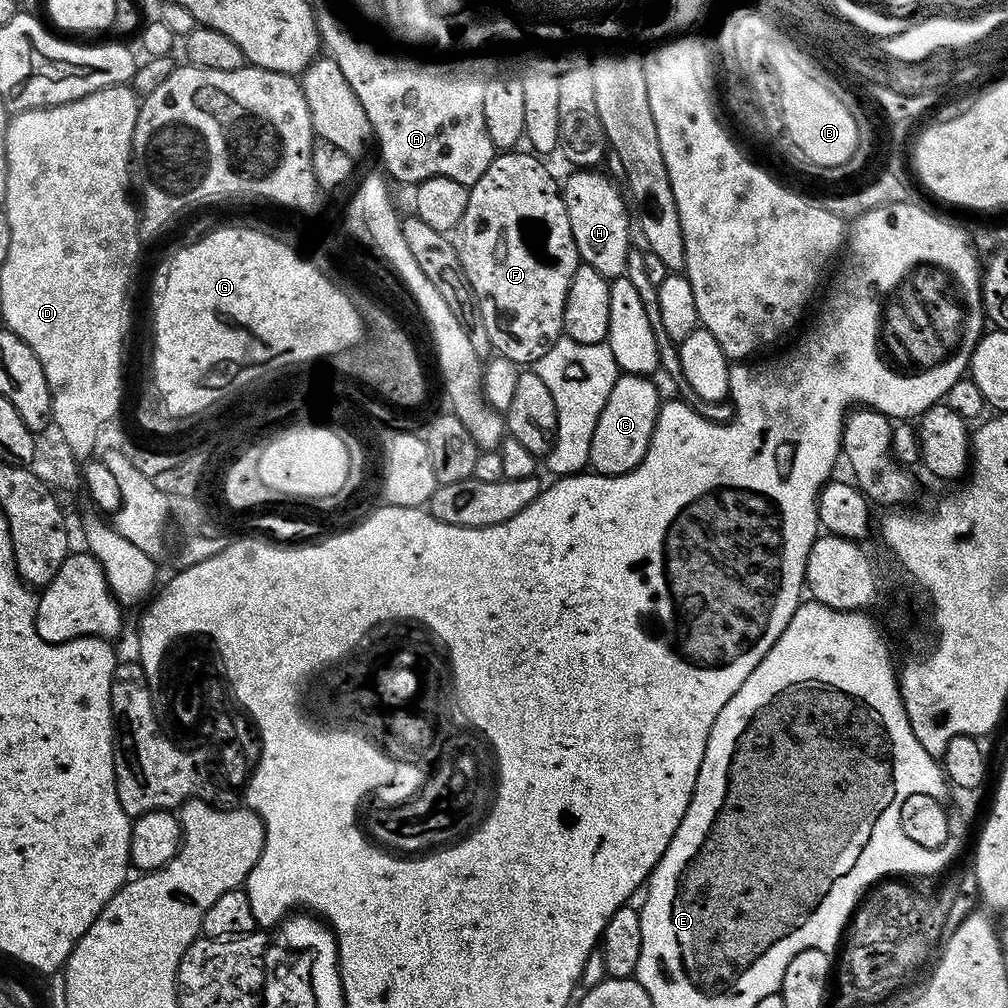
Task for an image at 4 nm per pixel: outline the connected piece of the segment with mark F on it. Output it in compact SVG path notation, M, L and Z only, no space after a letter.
M500 154L492 161L492 165L486 170L482 178L478 178L476 184L468 188L468 201L466 202L466 214L460 219L458 233L458 247L460 250L460 261L462 270L466 270L466 278L470 278L470 286L476 295L476 306L482 314L482 322L486 326L486 334L490 338L493 349L499 355L505 356L507 360L512 360L517 366L532 366L537 360L541 360L564 336L564 307L566 306L566 294L570 290L570 282L574 278L574 270L578 270L581 258L578 250L574 246L574 234L570 234L570 218L564 205L562 188L559 183L552 181L552 176L548 173L548 168L544 164L539 164L535 155L512 156L516 154Z

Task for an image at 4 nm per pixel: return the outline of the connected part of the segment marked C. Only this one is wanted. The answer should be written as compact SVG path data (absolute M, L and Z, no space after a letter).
M617 375L614 390L610 390L610 398L606 398L602 414L598 414L594 438L590 438L588 462L593 473L621 476L633 472L644 461L662 403L662 395L660 396L654 381L655 379L646 376Z

